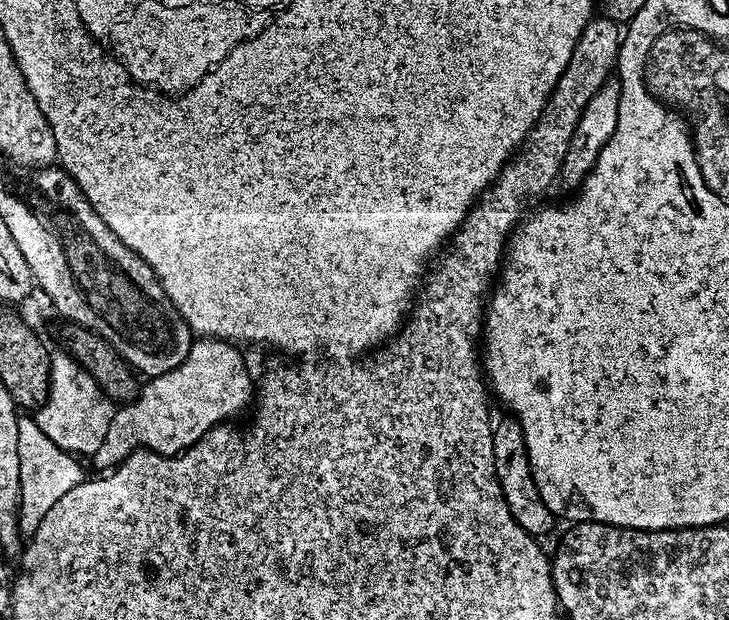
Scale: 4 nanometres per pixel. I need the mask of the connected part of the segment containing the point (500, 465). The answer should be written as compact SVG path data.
M512 416L496 422L492 432L494 446L495 474L502 487L503 497L510 506L511 516L527 533L537 538L544 538L554 528L555 515L544 502L537 489L536 480L532 474L532 464L529 462L528 448L525 446L524 431L519 420Z

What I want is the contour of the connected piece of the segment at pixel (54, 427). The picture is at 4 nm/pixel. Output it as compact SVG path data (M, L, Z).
M65 353L53 357L48 399L37 409L34 419L40 430L59 449L85 456L96 453L102 446L114 412L113 403L97 386L96 379L80 367L71 355Z

